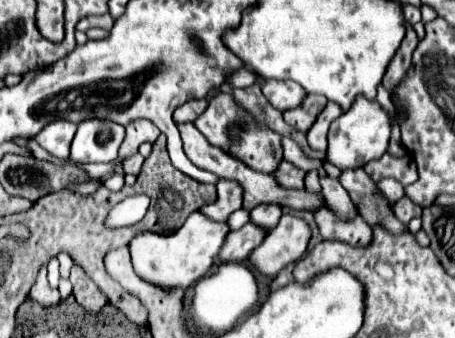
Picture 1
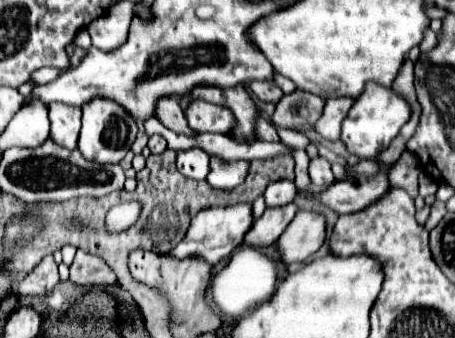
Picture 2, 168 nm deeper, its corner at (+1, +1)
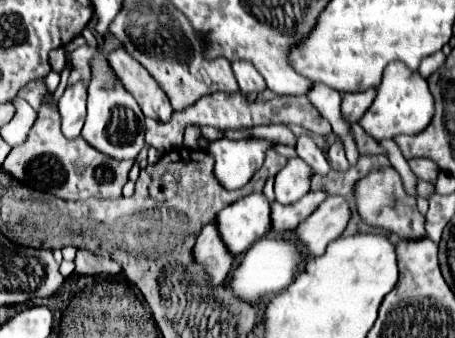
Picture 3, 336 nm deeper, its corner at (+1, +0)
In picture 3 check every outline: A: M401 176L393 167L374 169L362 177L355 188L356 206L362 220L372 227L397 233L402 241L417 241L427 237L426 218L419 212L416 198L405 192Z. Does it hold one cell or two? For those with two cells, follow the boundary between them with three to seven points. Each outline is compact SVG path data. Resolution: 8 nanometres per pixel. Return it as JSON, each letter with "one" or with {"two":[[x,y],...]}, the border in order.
{"A":"one"}

